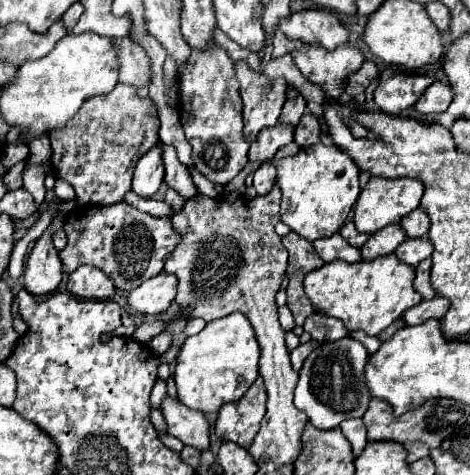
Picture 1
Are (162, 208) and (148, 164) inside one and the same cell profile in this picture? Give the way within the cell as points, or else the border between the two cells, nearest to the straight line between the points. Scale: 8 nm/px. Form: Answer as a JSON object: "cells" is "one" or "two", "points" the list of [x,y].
{"cells":"two","points":[[131,191],[133,191],[133,193],[135,193],[135,195],[138,195],[140,198],[153,198]]}

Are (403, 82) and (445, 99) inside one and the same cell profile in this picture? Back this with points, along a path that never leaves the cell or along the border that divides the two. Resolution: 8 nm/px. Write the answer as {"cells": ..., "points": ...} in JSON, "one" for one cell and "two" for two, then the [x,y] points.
{"cells":"two","points":[[411,111],[412,106],[419,100],[419,97],[423,95],[423,93],[437,80],[437,78]]}

